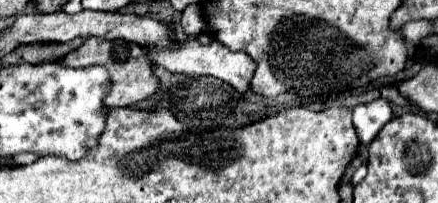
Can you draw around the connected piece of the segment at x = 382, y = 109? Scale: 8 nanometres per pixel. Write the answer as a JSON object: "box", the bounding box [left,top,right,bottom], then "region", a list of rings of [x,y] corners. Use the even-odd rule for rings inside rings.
{"box":[353,99,391,145],"region":[[[375,99],[367,105],[353,107],[353,125],[359,141],[363,145],[369,145],[391,117],[391,105],[385,99]]]}

